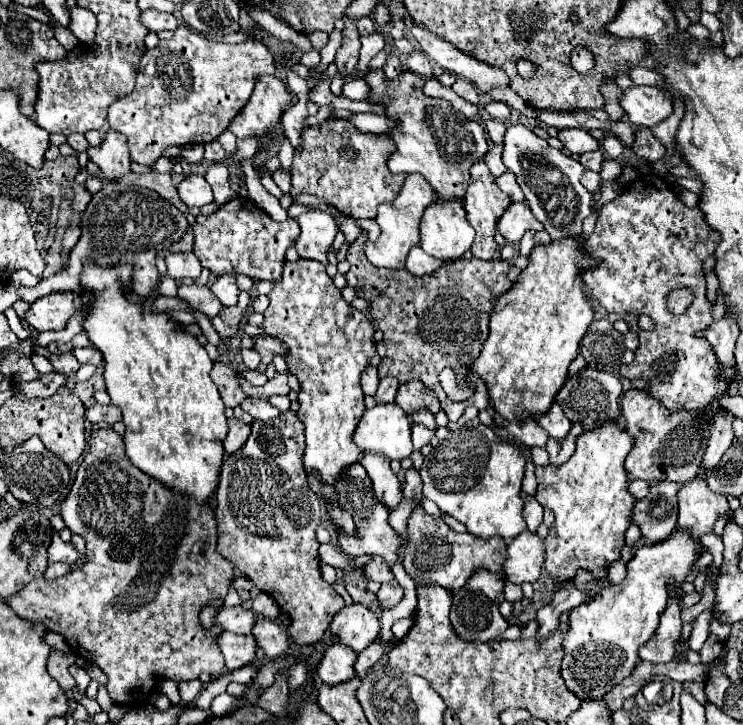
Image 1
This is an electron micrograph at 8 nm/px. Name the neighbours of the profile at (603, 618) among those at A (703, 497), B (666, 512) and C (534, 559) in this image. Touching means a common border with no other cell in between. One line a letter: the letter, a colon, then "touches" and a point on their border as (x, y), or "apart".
A: touches (690, 532)
B: touches (663, 539)
C: apart

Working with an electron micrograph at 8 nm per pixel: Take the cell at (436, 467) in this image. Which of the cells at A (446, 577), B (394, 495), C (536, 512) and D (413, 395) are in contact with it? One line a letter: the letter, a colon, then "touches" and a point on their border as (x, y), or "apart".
A: touches (486, 538)
B: apart
C: touches (522, 509)
D: apart

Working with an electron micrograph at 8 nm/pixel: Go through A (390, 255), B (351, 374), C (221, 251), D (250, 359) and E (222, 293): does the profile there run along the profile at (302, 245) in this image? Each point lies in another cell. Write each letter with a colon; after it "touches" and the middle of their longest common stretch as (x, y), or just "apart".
A: apart
B: touches (314, 259)
C: touches (299, 231)
D: apart
E: apart

